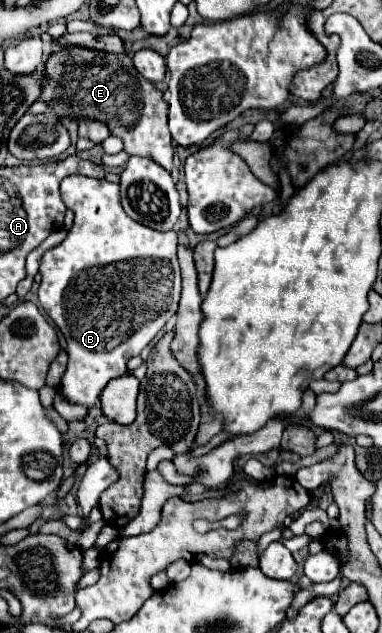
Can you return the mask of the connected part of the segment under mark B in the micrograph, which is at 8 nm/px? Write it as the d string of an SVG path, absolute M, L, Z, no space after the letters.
M81 174L67 176L61 182L61 198L65 206L75 212L75 222L67 238L59 246L47 250L41 258L39 302L46 314L57 316L57 328L67 340L69 364L61 380L61 390L71 402L93 408L107 382L123 376L127 372L127 360L135 354L141 354L141 350L177 312L181 296L177 234L173 230L157 232L131 220L121 208L117 184L107 180Z

